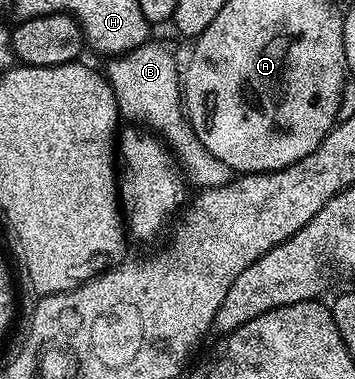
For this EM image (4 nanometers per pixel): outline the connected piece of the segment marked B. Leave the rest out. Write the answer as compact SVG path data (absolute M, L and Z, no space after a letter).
M149 42L138 47L133 52L124 53L122 56L111 57L105 64L104 75L108 79L108 84L114 90L116 104L120 108L120 113L129 121L142 123L145 127L151 128L155 133L161 134L163 139L173 148L177 159L184 164L184 174L187 181L198 185L199 189L220 188L234 178L232 168L226 166L210 154L200 139L194 134L191 124L186 122L182 99L182 78L180 75L180 65L178 66L173 54L164 46Z

